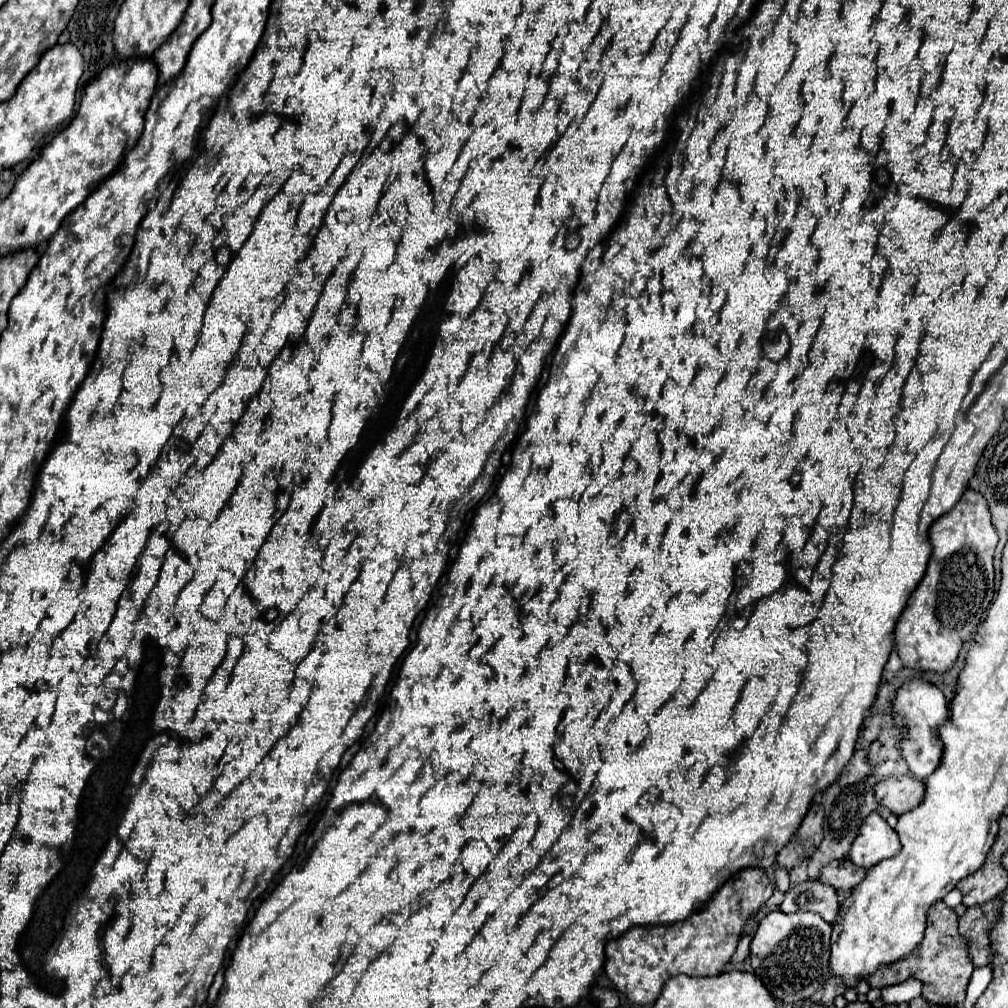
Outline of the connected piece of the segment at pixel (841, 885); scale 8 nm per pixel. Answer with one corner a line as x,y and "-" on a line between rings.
841,860
841,862
831,862
821,870
821,882
831,884
835,890
841,892
851,892
863,878
865,878
867,870
853,866
853,862
849,860

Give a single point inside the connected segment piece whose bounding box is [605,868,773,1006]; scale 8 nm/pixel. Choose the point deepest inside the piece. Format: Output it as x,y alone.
639,962

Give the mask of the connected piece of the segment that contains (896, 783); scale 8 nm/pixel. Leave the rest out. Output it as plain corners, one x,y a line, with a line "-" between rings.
911,774
891,776
875,786
875,796
879,804
891,808
891,812
899,816
921,802
921,796
925,796
925,784
923,780
915,780

